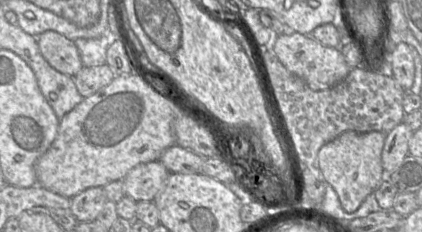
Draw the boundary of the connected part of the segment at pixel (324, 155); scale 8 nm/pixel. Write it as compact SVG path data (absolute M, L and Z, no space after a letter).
M346 131L320 148L317 154L318 168L326 182L337 193L341 206L346 212L355 212L366 197L385 179L381 153L386 135L387 133L379 131L368 133Z

